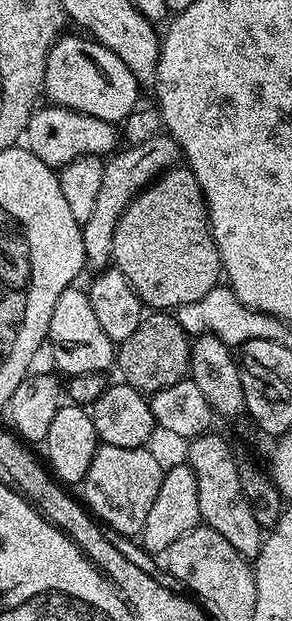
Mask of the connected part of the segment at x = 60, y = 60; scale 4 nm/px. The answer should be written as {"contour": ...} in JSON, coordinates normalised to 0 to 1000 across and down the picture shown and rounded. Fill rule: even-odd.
{"contour":[[[226,53],[202,60],[158,93],[158,116],[144,130],[154,158],[161,153],[171,158],[161,161],[182,171],[229,172],[250,179],[271,179],[281,185],[312,185],[394,201],[414,200],[414,192],[438,190],[473,166],[473,145],[479,145],[473,126],[411,92],[397,92],[397,85],[384,85],[384,79],[342,72],[291,55],[240,55]]]}

